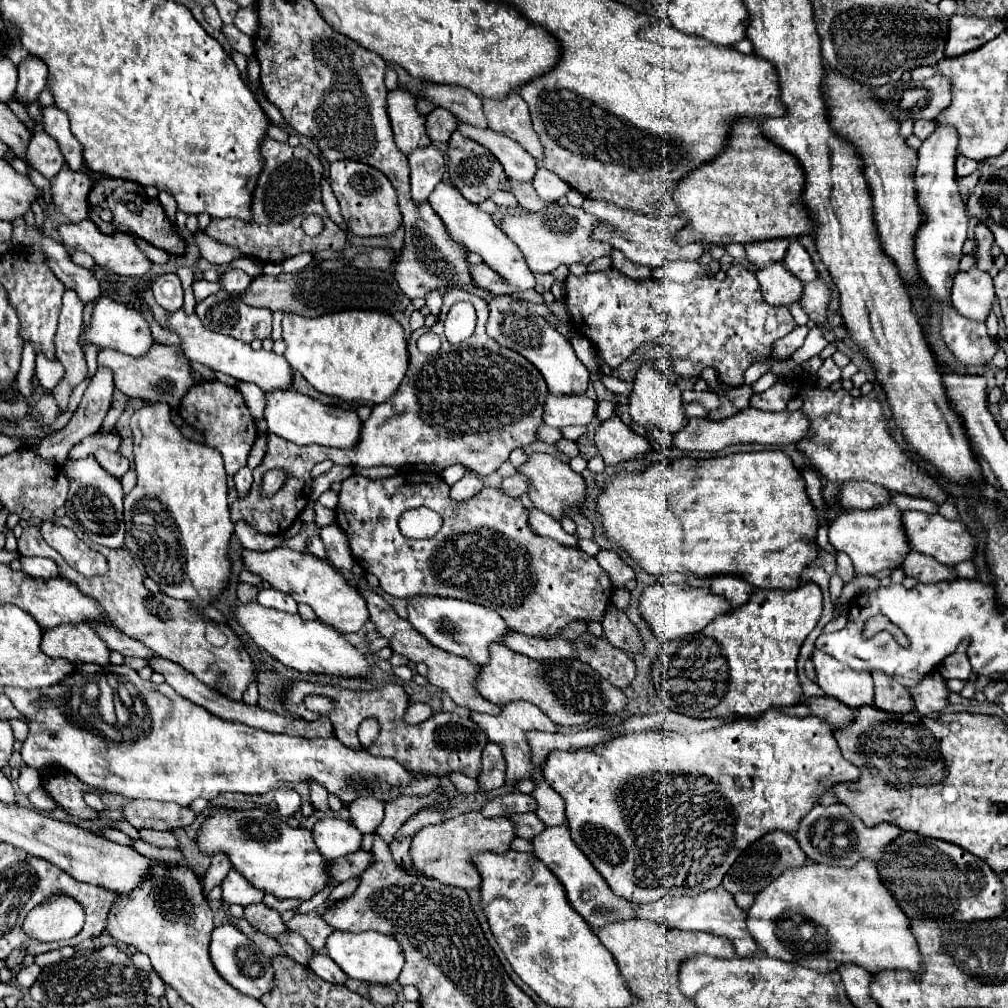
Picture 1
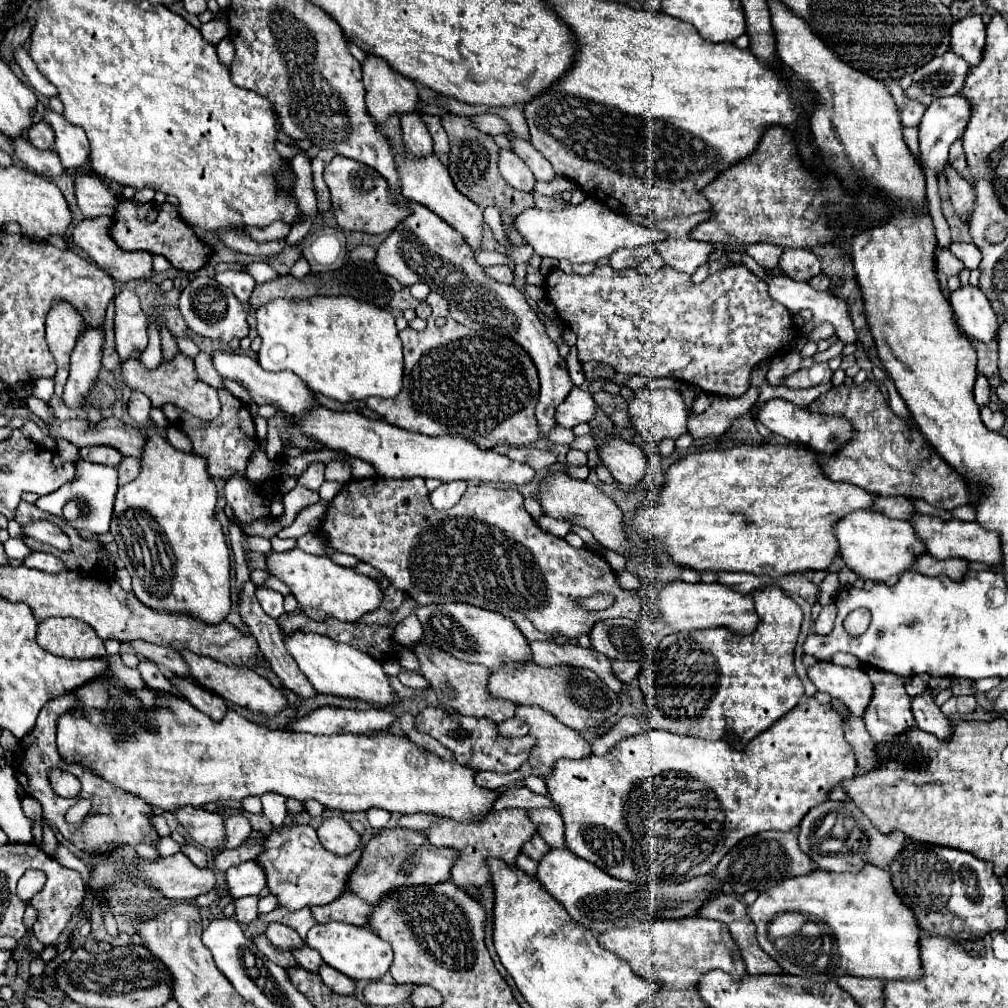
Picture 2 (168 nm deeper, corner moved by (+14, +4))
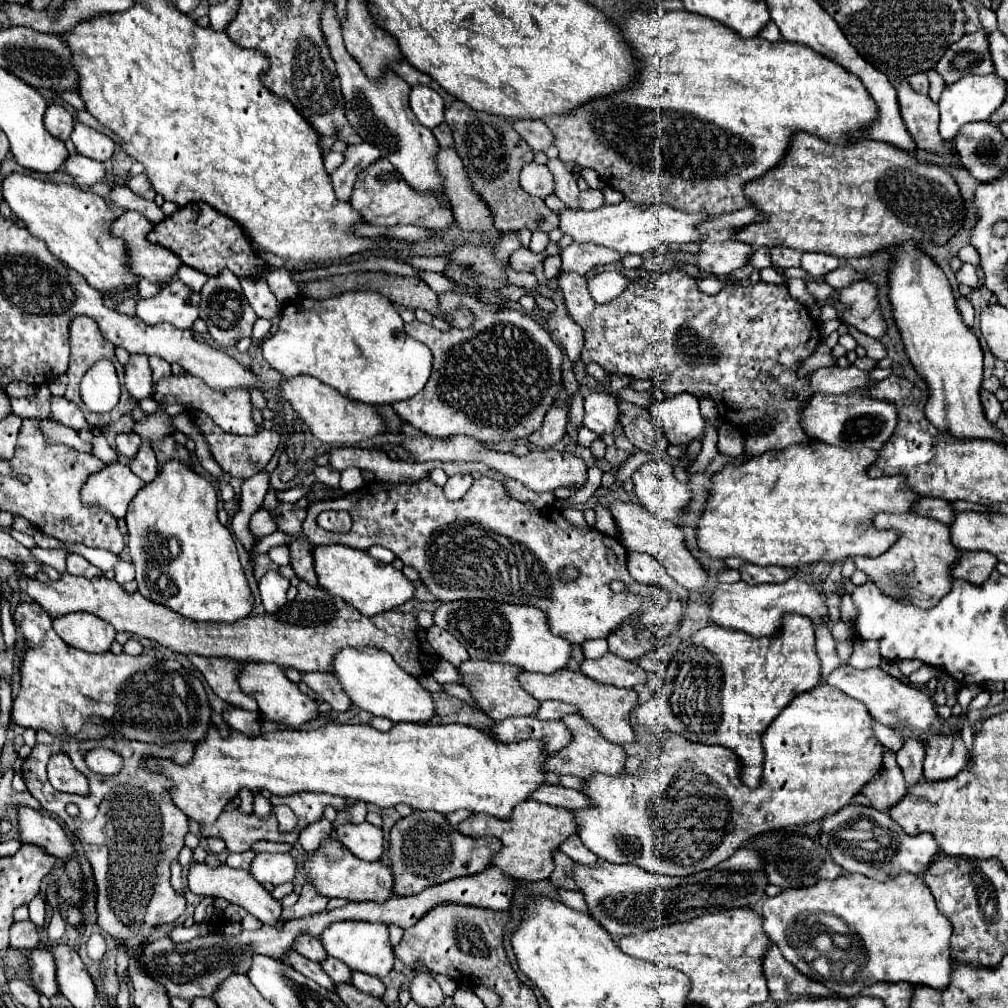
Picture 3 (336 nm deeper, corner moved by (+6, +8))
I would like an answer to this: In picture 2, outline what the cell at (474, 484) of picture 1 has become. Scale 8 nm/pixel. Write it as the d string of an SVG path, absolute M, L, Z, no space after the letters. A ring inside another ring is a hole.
M466 481L442 483L436 491L430 493L430 501L432 501L434 509L450 509L460 501L464 491L466 491Z

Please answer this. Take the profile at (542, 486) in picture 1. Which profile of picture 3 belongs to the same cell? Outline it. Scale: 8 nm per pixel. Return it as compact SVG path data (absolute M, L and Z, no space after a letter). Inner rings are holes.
M612 501L608 505L608 511L614 519L614 523L620 527L620 541L626 551L638 551L652 555L666 573L682 587L692 591L702 591L706 585L706 569L690 555L690 551L684 547L684 533L680 527L676 527L672 521L664 521L660 517L654 517L646 507L626 501Z

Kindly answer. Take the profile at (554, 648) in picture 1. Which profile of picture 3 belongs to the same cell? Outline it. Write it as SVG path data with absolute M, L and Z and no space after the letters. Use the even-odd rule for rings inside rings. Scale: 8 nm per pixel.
M606 653L600 659L584 659L580 673L594 681L628 689L646 681L646 671L642 671L636 661L624 661L614 653Z

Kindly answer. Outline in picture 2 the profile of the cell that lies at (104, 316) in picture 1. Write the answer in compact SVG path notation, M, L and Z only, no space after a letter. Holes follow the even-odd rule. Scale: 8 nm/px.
M122 289L116 297L114 317L116 349L122 359L130 357L134 349L146 349L148 345L148 319L140 307L138 295L130 289Z

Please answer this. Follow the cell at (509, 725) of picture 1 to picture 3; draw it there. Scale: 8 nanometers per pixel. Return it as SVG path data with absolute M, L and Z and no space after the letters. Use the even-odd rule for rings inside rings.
M576 713L572 715L564 715L560 719L562 723L566 723L566 727L570 729L570 745L566 745L564 749L560 749L558 753L550 755L546 761L544 761L544 771L546 773L556 773L556 775L574 775L574 777L590 777L594 771L602 771L602 773L608 773L608 775L620 775L622 769L624 769L624 761L626 761L626 751L624 747L604 739L590 723L586 723L582 717L578 717Z

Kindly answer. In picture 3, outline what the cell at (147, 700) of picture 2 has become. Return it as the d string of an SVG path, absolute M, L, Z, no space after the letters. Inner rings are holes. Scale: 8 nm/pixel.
M24 601L14 609L14 623L18 625L24 641L26 651L20 663L20 691L12 703L12 721L20 727L30 729L46 729L50 733L70 733L78 739L96 739L104 737L108 729L102 725L104 719L112 719L128 739L148 741L148 743L172 743L172 741L190 741L198 743L210 723L210 705L204 691L202 679L196 673L182 667L180 661L164 661L152 655L114 655L114 653L86 653L74 647L68 647L52 629L52 619L48 613L38 605Z

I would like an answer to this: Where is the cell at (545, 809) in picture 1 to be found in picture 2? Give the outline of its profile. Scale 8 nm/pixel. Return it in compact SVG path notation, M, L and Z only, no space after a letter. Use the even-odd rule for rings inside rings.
M530 809L530 819L536 819L538 833L552 849L564 849L564 823L556 809Z

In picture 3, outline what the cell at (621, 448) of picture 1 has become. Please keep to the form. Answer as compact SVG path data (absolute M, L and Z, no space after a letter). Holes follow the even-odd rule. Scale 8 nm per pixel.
M654 459L644 463L632 473L632 481L634 493L650 513L676 525L682 523L680 509L690 501L692 491L674 479L672 467L666 461Z

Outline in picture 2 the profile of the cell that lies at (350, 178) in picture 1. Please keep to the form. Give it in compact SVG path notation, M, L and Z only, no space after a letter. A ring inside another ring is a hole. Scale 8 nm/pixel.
M342 155L334 157L324 171L324 181L330 187L332 207L338 209L334 213L342 229L364 231L364 233L386 233L386 231L392 231L398 223L402 223L410 215L410 209L400 207L394 201L388 181L376 169L364 163L358 163L354 159L348 159Z

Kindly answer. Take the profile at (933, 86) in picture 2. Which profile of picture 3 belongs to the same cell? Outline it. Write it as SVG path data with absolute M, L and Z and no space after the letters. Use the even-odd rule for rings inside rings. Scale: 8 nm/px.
M976 31L964 35L958 45L952 45L942 61L934 67L946 81L946 85L952 85L954 81L966 77L966 75L990 75L994 73L994 65L988 51L986 33Z

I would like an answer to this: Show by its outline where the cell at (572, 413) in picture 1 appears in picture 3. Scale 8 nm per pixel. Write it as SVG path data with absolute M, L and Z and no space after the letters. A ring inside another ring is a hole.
M590 393L584 401L584 427L604 435L612 433L618 423L618 405L608 393Z

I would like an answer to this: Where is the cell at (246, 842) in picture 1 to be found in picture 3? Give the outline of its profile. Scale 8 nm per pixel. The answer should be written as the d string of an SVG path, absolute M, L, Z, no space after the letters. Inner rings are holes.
M328 837L320 843L320 847L312 853L306 853L302 861L302 871L314 889L324 897L346 897L350 901L386 901L392 897L392 873L380 861L362 861L354 857L338 839Z

